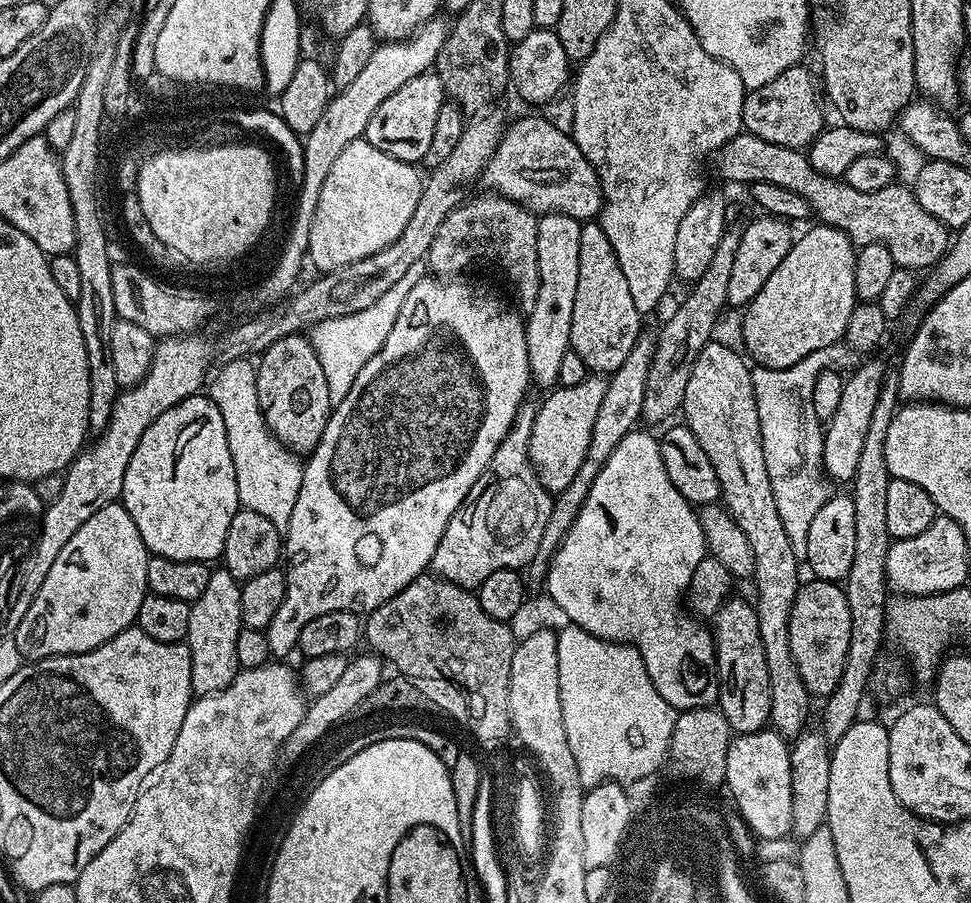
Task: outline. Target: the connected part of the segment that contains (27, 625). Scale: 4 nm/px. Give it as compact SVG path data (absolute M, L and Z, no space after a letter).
M113 502L98 510L82 527L62 546L62 554L54 558L54 566L50 566L50 574L46 574L46 582L42 582L42 590L30 602L30 610L22 618L16 628L14 639L16 649L25 661L45 660L51 656L73 656L79 652L89 652L114 638L122 630L133 627L138 614L138 606L142 606L148 592L148 557L150 553L142 542L142 534L138 534L138 526L134 526L134 518L124 508L123 503Z

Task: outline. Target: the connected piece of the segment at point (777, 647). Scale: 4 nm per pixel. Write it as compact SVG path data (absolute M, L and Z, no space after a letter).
M709 342L695 356L688 370L682 417L686 427L698 438L702 450L706 450L720 476L723 503L738 526L742 526L742 534L746 534L746 540L754 550L754 607L760 613L764 649L768 655L772 698L770 724L782 735L795 738L809 727L810 693L798 674L788 632L789 617L802 583L802 564L796 561L796 552L792 549L795 548L794 541L788 537L786 526L782 526L782 518L778 518L774 489L770 487L770 474L766 471L766 454L762 454L762 434L752 385L752 368L749 361L741 356L734 349L716 342Z

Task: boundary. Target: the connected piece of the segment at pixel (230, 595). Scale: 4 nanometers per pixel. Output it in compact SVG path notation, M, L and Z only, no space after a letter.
M213 570L210 582L206 582L206 590L202 590L202 598L191 601L190 630L186 643L190 650L192 691L197 697L220 692L235 679L240 668L236 643L242 627L241 587L241 581L234 579L227 570Z

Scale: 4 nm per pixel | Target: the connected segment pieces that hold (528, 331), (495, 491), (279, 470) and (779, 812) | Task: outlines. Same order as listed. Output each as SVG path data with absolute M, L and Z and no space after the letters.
M551 212L537 219L538 226L538 298L526 316L524 337L528 351L528 371L531 379L543 390L558 384L558 369L562 354L570 350L570 322L574 318L574 294L578 294L578 245L582 243L581 221Z
M525 402L520 405L512 429L502 438L494 458L486 462L486 470L478 474L478 482L470 486L470 494L454 510L438 550L434 550L431 571L444 580L469 590L479 588L494 570L527 569L538 552L539 542L550 521L553 493L545 488L536 475L528 453L528 439L536 418L537 405Z
M245 358L220 364L218 370L220 373L217 376L215 373L210 380L210 398L222 414L222 426L226 426L226 442L230 442L230 458L234 458L240 506L254 510L254 514L262 514L262 518L270 518L278 529L287 529L302 486L304 464L301 457L285 448L268 429L258 402L257 365Z
M740 734L735 737L728 751L726 788L732 791L731 803L748 824L753 836L761 840L780 840L792 830L792 754L787 743L752 744L753 737Z

